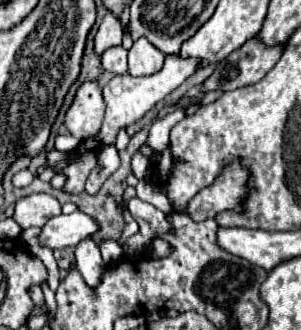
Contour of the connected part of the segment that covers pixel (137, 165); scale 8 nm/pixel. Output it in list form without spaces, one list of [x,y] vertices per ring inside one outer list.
[[[136,151],[136,155],[132,157],[132,173],[138,177],[138,179],[148,179],[148,159],[144,159],[144,155],[140,155]]]

